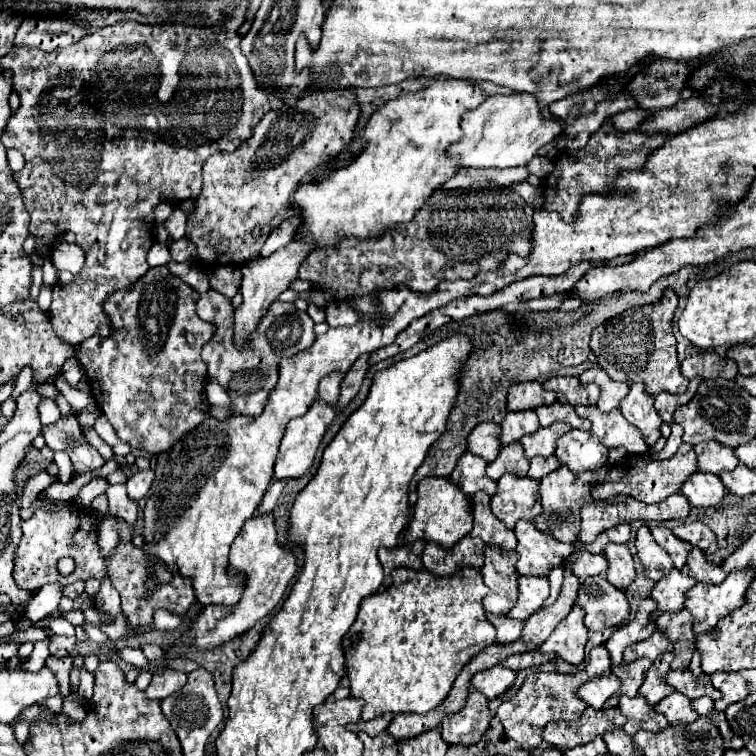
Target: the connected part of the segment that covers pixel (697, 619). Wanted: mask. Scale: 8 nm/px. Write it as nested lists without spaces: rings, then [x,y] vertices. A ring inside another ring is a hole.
[[[734,571],[720,585],[694,585],[684,601],[684,607],[692,613],[692,631],[698,635],[712,629],[724,615],[744,605],[744,593],[750,587],[752,571]]]

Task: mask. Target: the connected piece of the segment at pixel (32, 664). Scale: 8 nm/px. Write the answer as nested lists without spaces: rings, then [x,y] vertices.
[[[50,637],[34,643],[32,653],[26,657],[26,661],[20,661],[20,667],[26,667],[28,671],[40,671],[40,667],[44,667],[44,663],[46,663],[46,657],[50,655],[48,653],[48,643],[50,643]]]

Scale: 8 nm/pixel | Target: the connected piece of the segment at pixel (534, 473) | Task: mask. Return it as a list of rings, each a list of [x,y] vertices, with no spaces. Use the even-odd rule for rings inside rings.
[[[550,455],[550,457],[534,457],[534,459],[530,461],[530,471],[528,471],[528,475],[530,475],[532,479],[542,479],[544,475],[556,471],[560,465],[562,465],[562,463],[560,463],[554,455]]]

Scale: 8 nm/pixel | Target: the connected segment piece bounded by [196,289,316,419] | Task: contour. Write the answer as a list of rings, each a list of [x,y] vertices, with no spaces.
[[[206,291],[204,295],[198,297],[196,303],[196,313],[200,319],[212,323],[218,327],[214,333],[212,341],[204,345],[202,349],[202,359],[210,367],[210,377],[214,377],[224,391],[230,397],[228,407],[210,407],[210,417],[214,419],[230,419],[236,415],[246,415],[246,417],[256,417],[262,413],[262,407],[268,399],[268,393],[276,385],[278,379],[278,361],[284,357],[292,357],[298,351],[308,349],[316,335],[312,331],[314,321],[310,319],[308,313],[298,311],[294,303],[272,303],[268,313],[260,319],[258,329],[250,337],[250,347],[246,351],[236,351],[232,345],[232,313],[234,307],[228,297],[216,293],[216,291]]]

